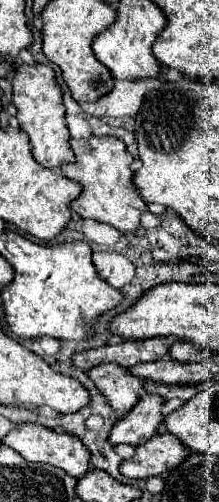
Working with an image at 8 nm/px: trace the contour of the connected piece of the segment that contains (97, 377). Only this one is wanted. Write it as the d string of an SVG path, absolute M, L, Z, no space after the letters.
M115 363L93 367L87 375L97 385L97 389L103 391L111 407L123 415L135 407L139 401L139 391L145 387L145 379L133 377L127 369Z

